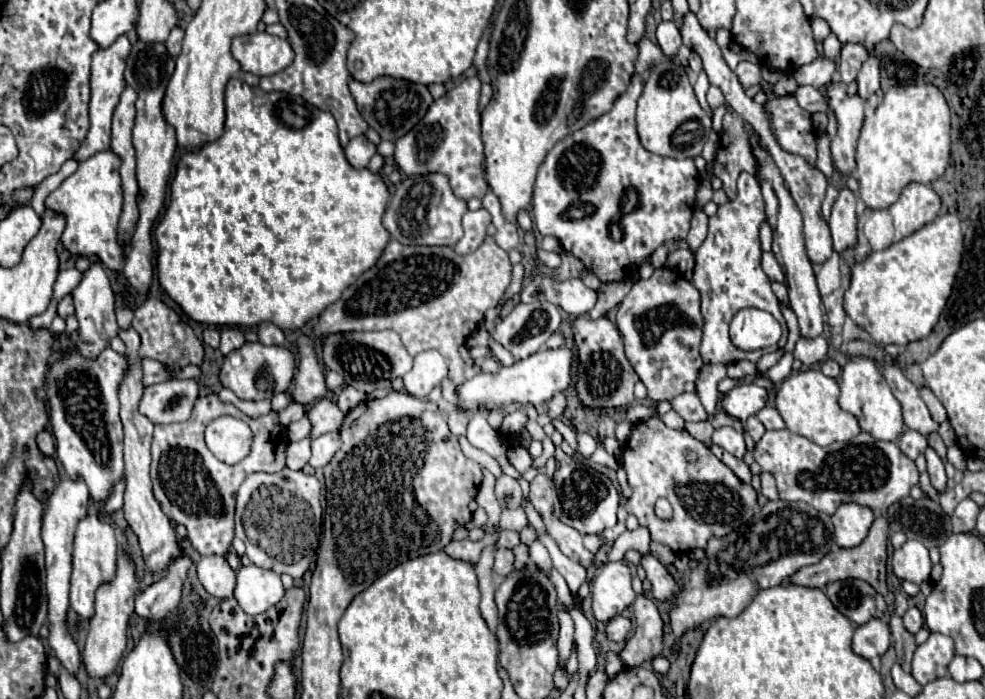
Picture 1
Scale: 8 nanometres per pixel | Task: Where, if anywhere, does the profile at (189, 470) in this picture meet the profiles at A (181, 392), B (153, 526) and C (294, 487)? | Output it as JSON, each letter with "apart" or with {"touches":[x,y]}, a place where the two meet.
{"A":{"touches":[185,419]},"B":{"touches":[152,482]},"C":{"touches":[250,474]}}

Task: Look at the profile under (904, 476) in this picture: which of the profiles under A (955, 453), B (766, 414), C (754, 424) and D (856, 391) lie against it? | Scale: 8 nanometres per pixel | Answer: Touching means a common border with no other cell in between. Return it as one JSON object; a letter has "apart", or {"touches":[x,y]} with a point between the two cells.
{"A":"apart","B":{"touches":[776,429]},"C":{"touches":[761,437]},"D":{"touches":[877,438]}}

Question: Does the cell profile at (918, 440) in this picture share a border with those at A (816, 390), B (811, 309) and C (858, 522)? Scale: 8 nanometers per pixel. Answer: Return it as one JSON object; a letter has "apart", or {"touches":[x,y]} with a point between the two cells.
{"A":"apart","B":"apart","C":"apart"}

